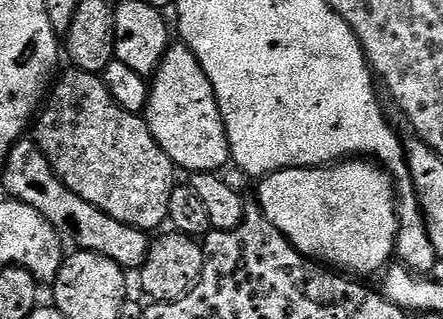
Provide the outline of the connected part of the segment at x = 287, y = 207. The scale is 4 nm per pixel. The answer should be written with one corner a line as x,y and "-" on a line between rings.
346,158
323,168
288,168
264,177
260,184
256,203
261,213
308,260
353,278
365,278
361,276
377,271
380,273
390,263
388,260
394,259
399,227
399,197
392,175
380,163
369,158

